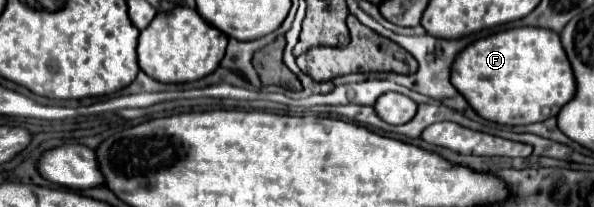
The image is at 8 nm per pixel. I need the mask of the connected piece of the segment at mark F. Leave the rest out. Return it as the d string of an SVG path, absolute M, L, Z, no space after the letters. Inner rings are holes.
M513 28L469 44L451 66L457 92L485 120L509 126L543 122L573 98L575 78L559 34L545 28Z

